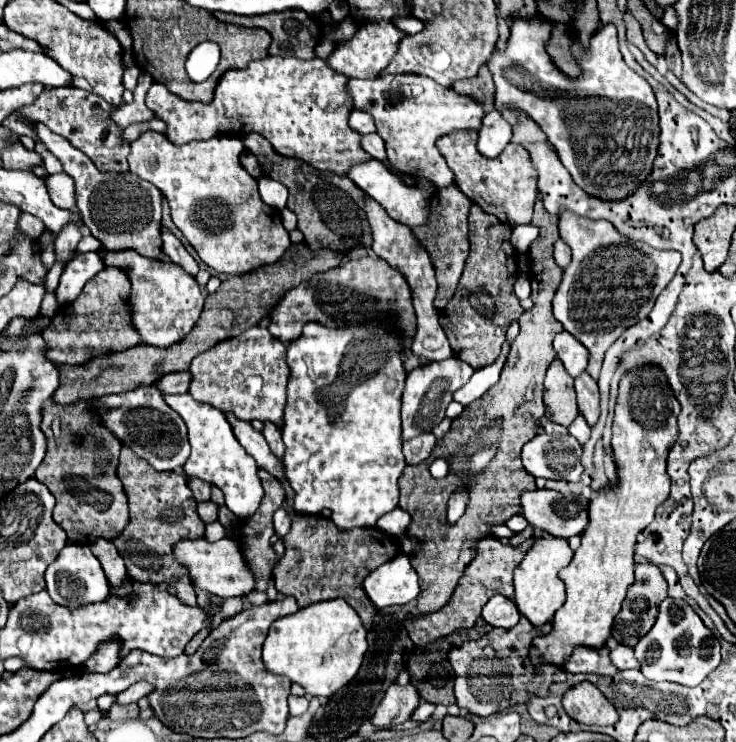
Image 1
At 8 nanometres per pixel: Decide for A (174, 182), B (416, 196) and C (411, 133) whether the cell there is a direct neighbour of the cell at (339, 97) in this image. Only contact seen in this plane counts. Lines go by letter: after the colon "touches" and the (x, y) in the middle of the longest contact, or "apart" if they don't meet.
A: touches (198, 139)
B: touches (357, 163)
C: touches (349, 94)

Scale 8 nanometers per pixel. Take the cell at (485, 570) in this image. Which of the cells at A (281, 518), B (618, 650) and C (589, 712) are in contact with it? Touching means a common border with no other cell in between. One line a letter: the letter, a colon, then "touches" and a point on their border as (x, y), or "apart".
A: apart
B: apart
C: apart

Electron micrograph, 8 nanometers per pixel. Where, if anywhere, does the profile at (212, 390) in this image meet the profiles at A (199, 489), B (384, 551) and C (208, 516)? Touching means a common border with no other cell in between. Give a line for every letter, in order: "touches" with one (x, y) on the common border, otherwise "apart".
A: apart
B: touches (237, 416)
C: apart

